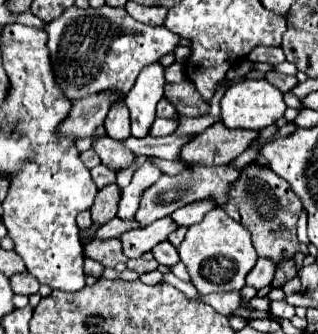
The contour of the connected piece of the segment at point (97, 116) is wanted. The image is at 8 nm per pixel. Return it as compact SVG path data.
M97 93L93 97L75 101L71 113L59 125L59 135L71 139L89 137L99 125L103 125L111 103L119 99L121 99L119 93Z

